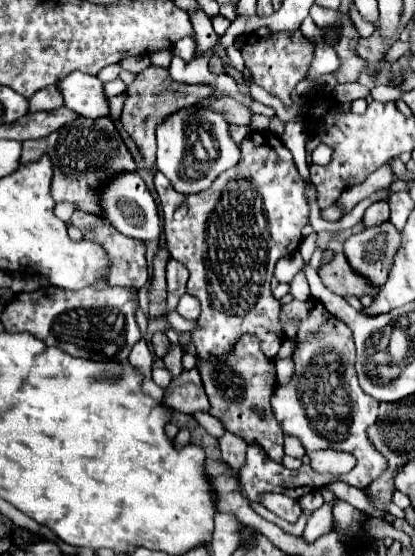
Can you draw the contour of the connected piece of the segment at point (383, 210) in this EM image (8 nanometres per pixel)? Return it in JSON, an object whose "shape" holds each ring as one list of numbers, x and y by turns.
{"shape":[[379,201,379,203,373,203,373,205,365,211,361,223,363,223,365,227,375,227,375,225,381,225,381,223,385,223,385,221,389,221,389,205,387,205,385,201]]}

